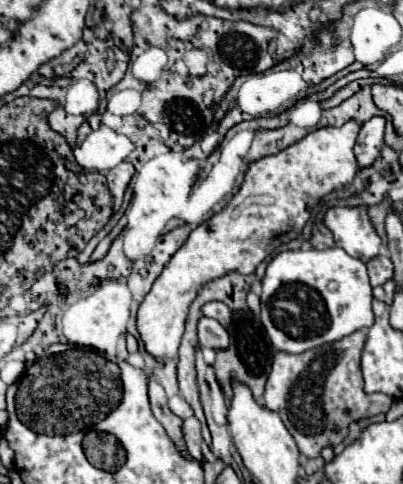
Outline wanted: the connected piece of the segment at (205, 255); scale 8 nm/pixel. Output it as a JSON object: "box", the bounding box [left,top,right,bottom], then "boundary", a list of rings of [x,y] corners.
{"box":[138,119,360,363],"boundary":[[[354,119],[342,127],[320,127],[280,153],[250,163],[238,193],[220,213],[190,233],[188,241],[170,259],[142,301],[138,309],[138,333],[152,357],[162,363],[178,361],[186,311],[206,279],[218,279],[226,271],[238,271],[242,275],[254,273],[256,265],[276,247],[300,235],[310,211],[326,193],[352,183],[358,171],[354,155],[358,131],[360,123]]]}

